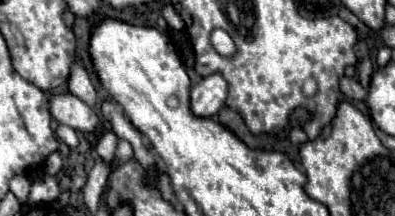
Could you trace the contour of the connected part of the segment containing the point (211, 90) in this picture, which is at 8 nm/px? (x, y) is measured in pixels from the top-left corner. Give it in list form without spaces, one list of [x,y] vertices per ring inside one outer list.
[[[220,73],[204,77],[192,87],[192,111],[198,117],[216,117],[228,95],[228,83]]]

